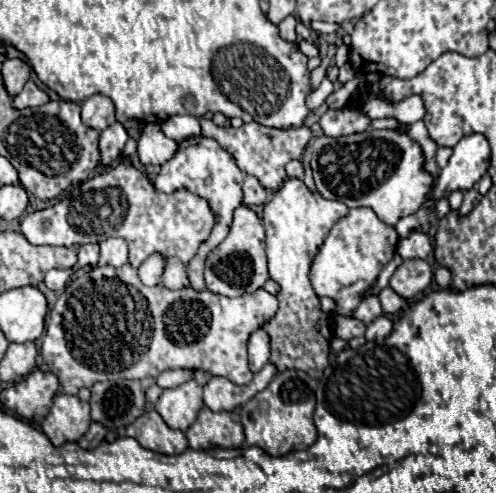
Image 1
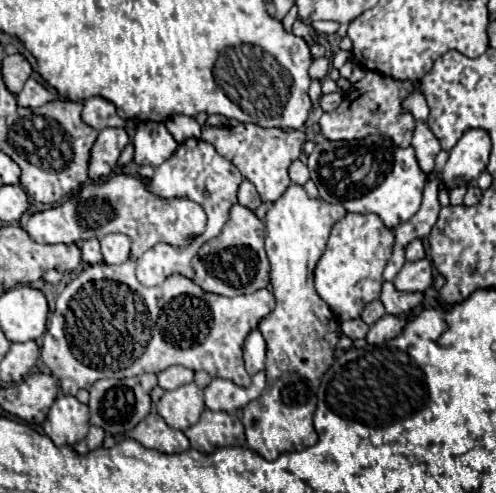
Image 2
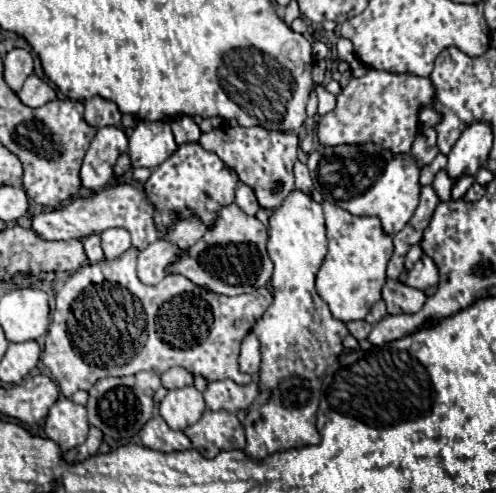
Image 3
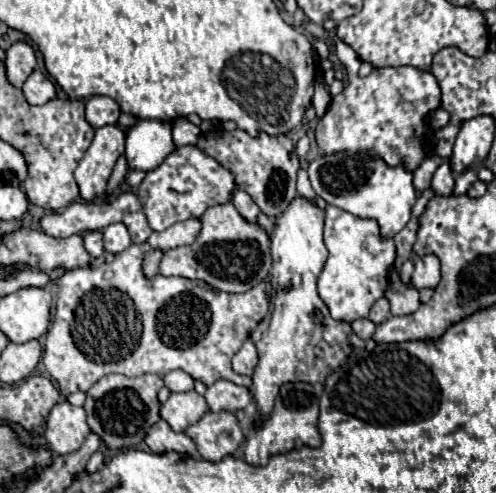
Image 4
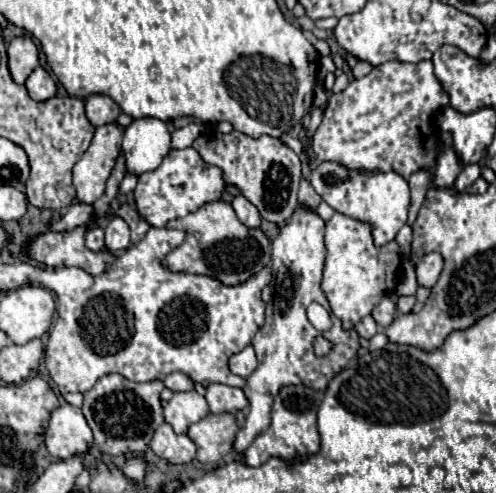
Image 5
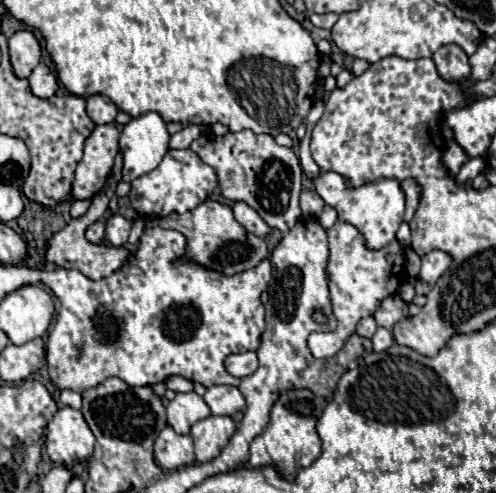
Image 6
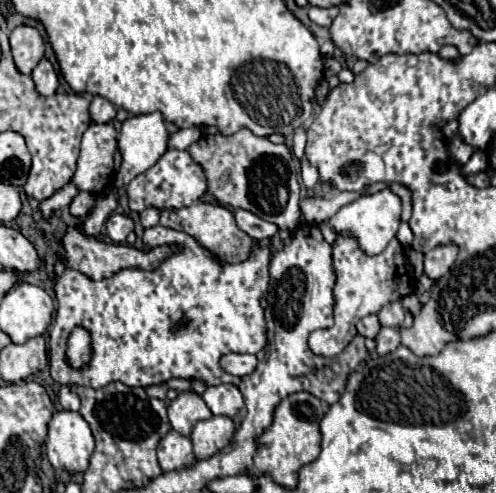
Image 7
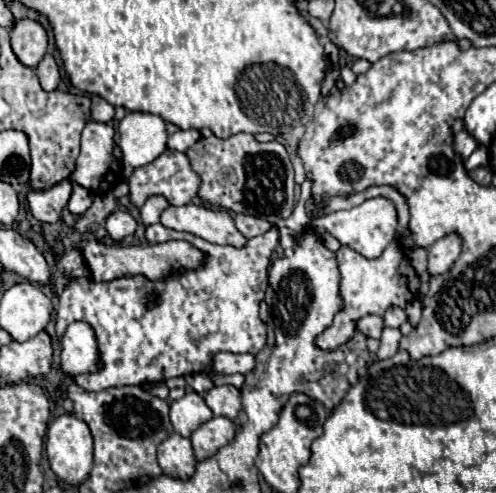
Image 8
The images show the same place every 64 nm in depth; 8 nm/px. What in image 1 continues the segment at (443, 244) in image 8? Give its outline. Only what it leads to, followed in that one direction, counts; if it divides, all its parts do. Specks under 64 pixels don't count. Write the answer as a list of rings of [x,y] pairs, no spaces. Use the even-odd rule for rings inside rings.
[[[404,260],[394,272],[390,288],[402,298],[410,300],[422,294],[430,282],[432,282],[432,268],[426,260]]]

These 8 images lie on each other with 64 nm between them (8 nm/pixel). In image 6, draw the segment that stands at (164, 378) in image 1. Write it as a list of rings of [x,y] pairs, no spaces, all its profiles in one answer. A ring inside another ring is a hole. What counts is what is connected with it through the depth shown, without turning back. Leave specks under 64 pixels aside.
[[[170,376],[166,380],[166,386],[170,390],[174,390],[174,392],[190,392],[192,390],[192,382],[186,380],[186,378],[182,378],[182,376]]]

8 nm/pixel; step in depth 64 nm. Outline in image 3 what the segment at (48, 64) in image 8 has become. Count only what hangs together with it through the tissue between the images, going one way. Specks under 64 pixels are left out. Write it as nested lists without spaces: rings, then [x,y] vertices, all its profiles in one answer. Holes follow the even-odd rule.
[[[32,74],[32,76],[28,76],[28,80],[24,82],[22,90],[18,92],[18,98],[26,106],[36,108],[36,106],[44,106],[46,102],[54,100],[56,98],[56,92],[54,92],[54,88],[48,82],[44,82],[36,74]]]

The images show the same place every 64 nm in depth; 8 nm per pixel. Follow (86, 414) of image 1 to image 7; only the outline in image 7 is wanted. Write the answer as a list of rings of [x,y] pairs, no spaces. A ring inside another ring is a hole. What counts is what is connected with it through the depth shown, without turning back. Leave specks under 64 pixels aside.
[[[56,412],[48,424],[46,454],[56,470],[84,474],[94,452],[94,436],[78,412]]]

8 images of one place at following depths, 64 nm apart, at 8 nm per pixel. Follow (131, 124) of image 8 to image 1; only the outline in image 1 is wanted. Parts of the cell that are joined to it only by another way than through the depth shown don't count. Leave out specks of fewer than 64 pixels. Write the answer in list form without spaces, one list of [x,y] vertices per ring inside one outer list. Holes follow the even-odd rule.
[[[146,124],[138,138],[138,158],[144,166],[162,166],[176,152],[178,144],[160,132],[160,124]]]

